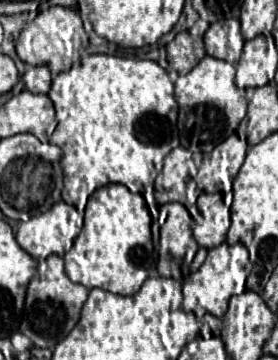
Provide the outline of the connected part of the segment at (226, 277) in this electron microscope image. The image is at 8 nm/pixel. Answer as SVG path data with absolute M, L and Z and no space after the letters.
M220 244L216 248L210 248L204 264L183 280L182 309L196 314L196 318L202 318L204 314L222 318L228 310L228 300L246 290L246 280L252 268L248 250L242 244Z

